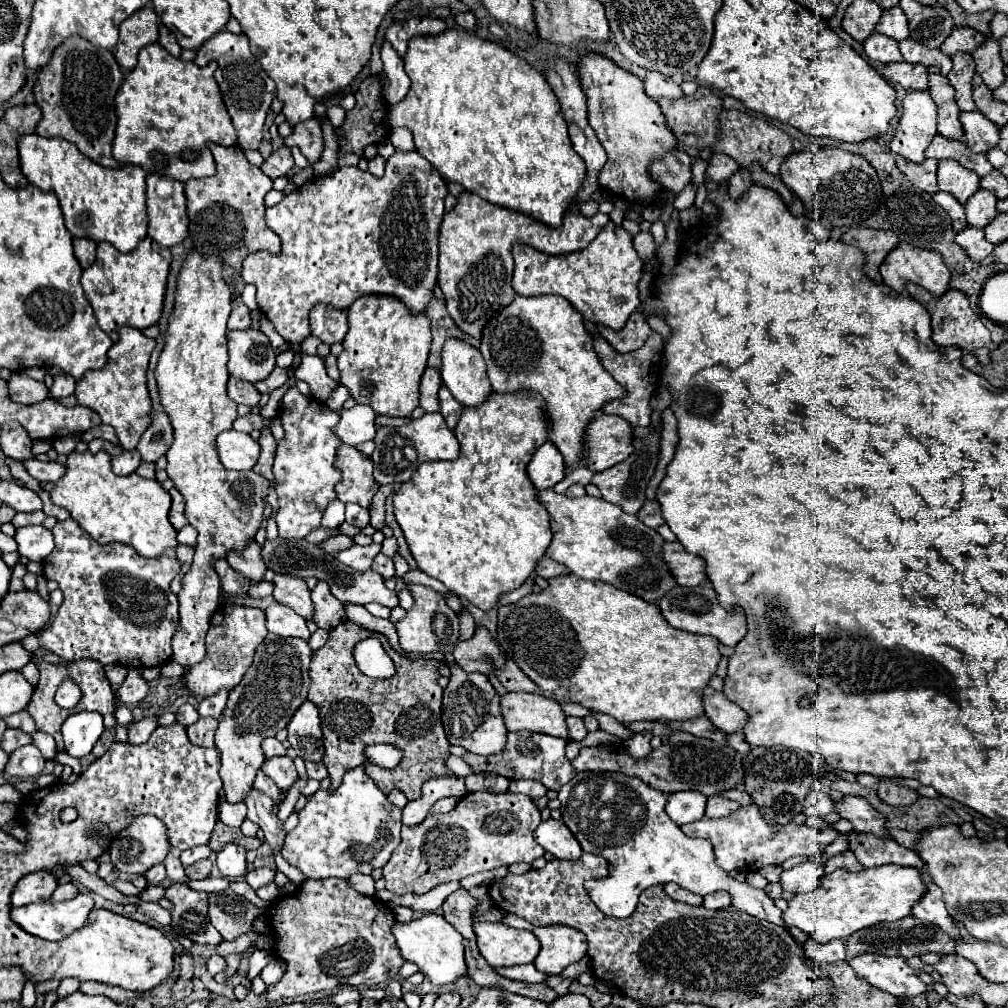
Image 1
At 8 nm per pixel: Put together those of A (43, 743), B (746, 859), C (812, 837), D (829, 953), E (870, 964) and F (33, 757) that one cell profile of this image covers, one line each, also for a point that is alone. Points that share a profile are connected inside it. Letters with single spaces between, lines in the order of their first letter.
A
B C
D
E
F

